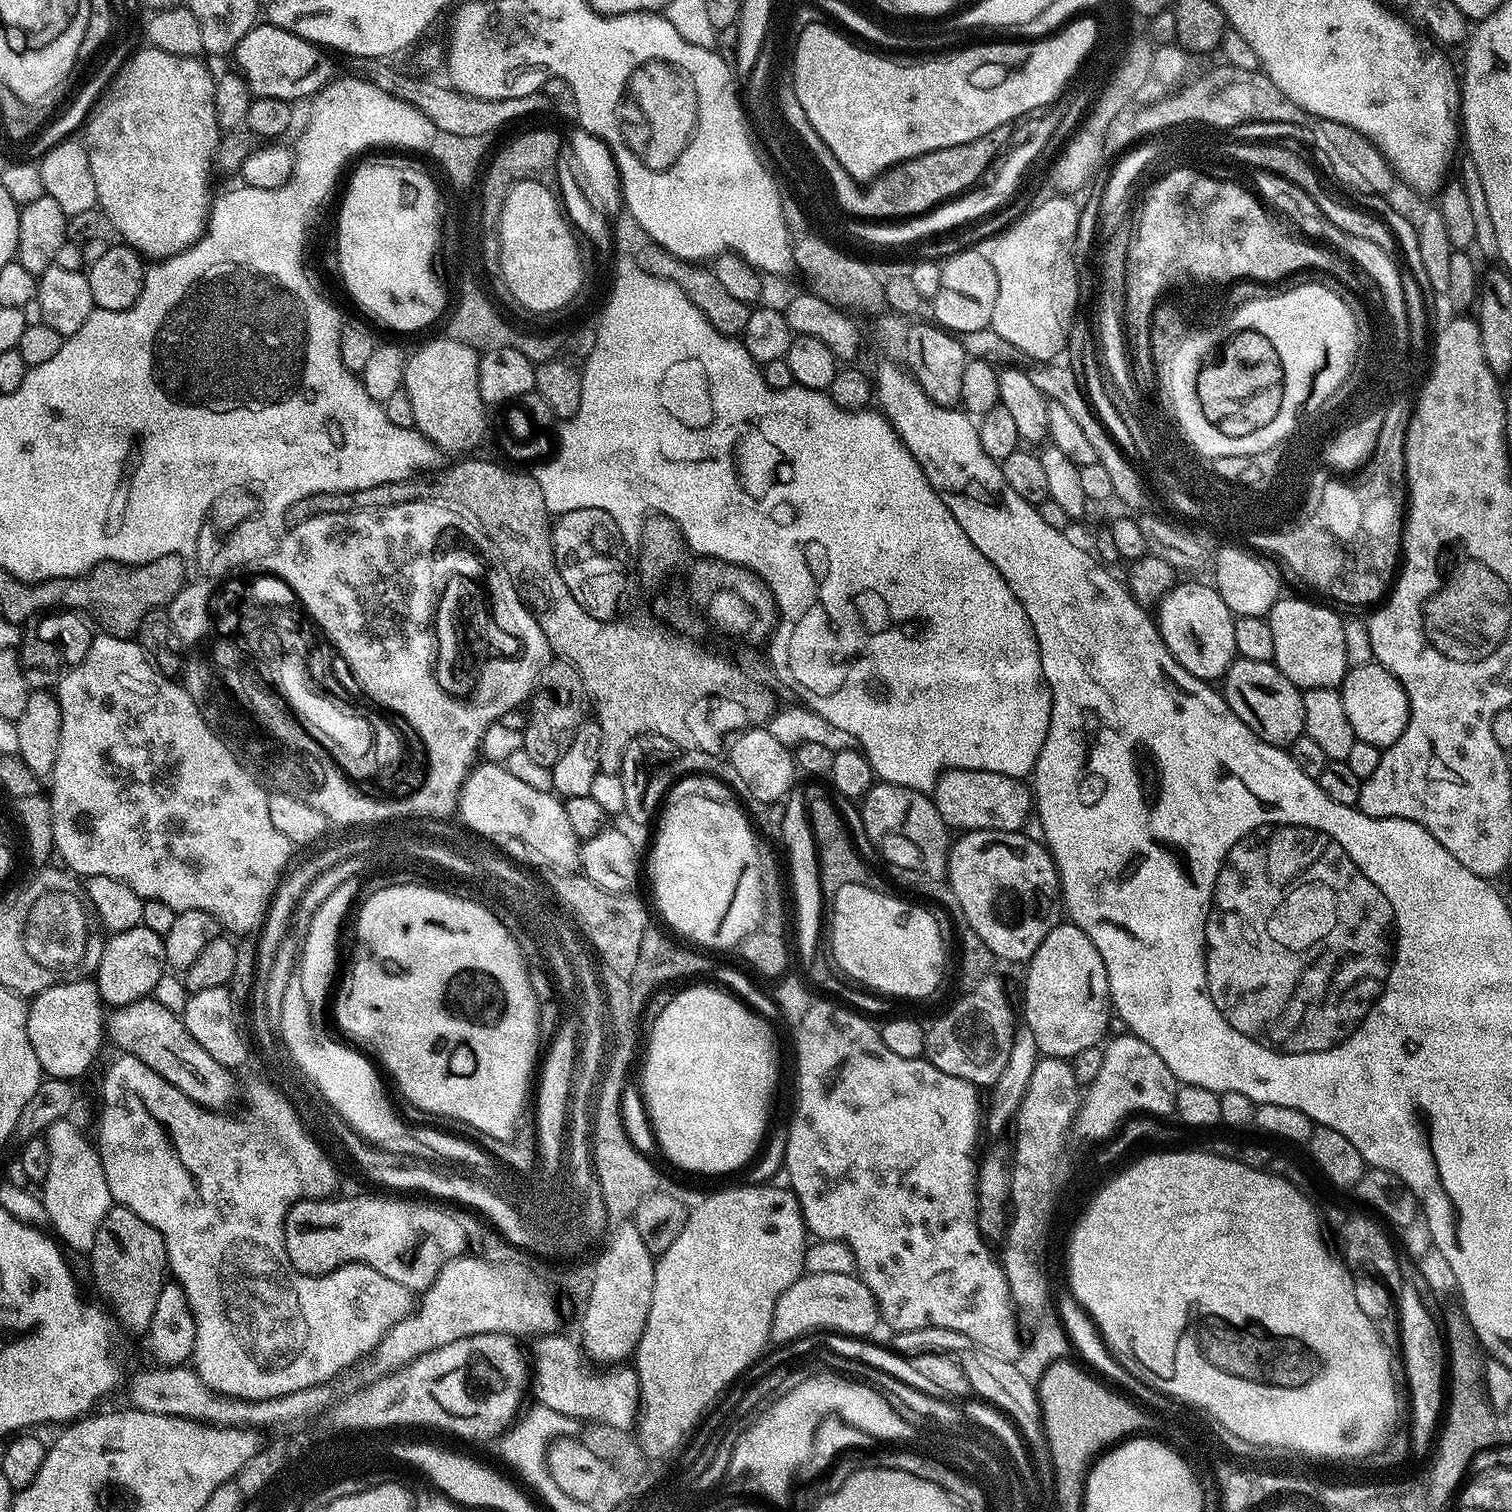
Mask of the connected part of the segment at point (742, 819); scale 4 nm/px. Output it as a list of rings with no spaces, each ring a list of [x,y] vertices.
[[[692,796],[691,799],[680,800],[679,804],[671,804],[669,809],[663,809],[659,820],[660,829],[656,832],[652,850],[652,892],[656,895],[656,908],[661,918],[678,935],[693,940],[692,944],[701,949],[735,949],[751,932],[759,928],[764,918],[766,884],[760,881],[757,833],[749,817],[744,812],[738,814],[730,807],[725,808]]]

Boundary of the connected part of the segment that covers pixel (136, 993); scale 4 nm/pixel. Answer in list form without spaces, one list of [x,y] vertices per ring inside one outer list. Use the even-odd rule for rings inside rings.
[[[131,928],[111,933],[105,939],[102,962],[98,962],[94,983],[100,998],[109,1009],[121,1008],[130,1002],[151,997],[158,980],[166,973],[164,958],[164,937],[154,934],[154,930]]]

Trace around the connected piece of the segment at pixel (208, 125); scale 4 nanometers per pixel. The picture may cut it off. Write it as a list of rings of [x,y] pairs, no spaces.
[[[151,46],[133,51],[131,59],[113,76],[111,84],[105,89],[101,98],[96,102],[91,115],[86,121],[86,127],[82,132],[82,143],[88,150],[90,158],[90,174],[94,174],[94,190],[96,191],[96,203],[101,212],[108,215],[109,225],[117,232],[119,239],[130,248],[135,248],[145,258],[167,258],[174,256],[188,247],[201,235],[205,227],[210,211],[210,195],[208,196],[208,167],[214,164],[214,153],[217,144],[222,139],[222,133],[216,115],[214,114],[214,90],[216,89],[216,76],[206,65],[203,59],[195,56],[179,56],[178,54],[166,54],[166,50],[158,50]]]

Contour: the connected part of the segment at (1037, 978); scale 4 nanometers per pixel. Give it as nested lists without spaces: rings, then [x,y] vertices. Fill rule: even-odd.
[[[1061,922],[1052,928],[1026,968],[1022,1020],[1034,1030],[1034,1042],[1044,1056],[1071,1058],[1105,1039],[1110,1015],[1106,966],[1094,942],[1077,924]]]

